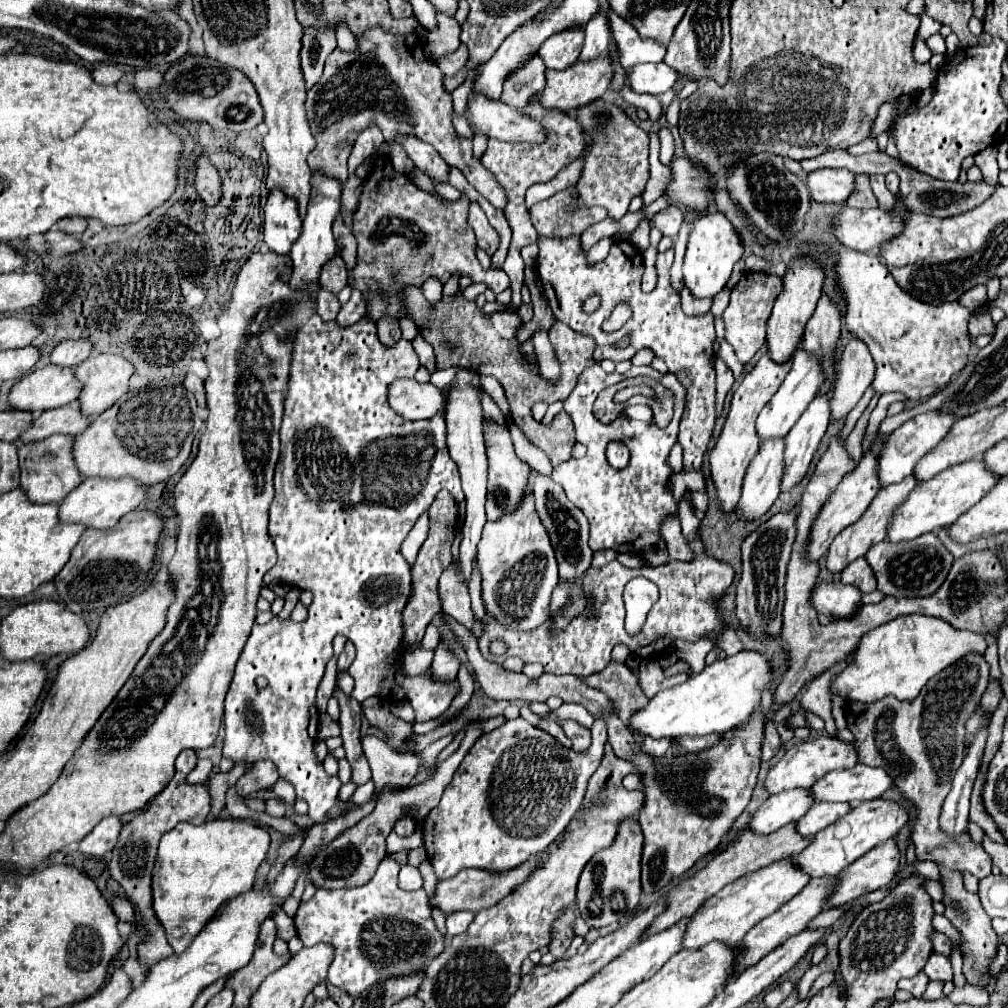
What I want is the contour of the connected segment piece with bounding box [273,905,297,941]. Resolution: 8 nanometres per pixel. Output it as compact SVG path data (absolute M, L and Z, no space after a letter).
M277 905L275 911L273 911L273 921L277 925L277 939L283 939L283 941L289 941L291 937L295 937L295 925L293 925L293 919L285 915L285 911Z

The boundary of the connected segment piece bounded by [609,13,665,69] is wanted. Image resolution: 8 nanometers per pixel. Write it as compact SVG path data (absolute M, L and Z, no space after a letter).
M617 13L609 15L613 39L619 47L619 59L625 69L631 69L641 63L657 63L665 57L665 47L655 43L653 39L641 39L637 29L621 19Z

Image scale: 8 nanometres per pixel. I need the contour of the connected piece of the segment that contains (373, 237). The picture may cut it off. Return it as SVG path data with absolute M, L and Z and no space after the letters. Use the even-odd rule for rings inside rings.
M377 155L371 175L363 181L363 193L355 211L353 235L357 239L357 267L349 281L359 289L371 289L369 309L365 319L377 321L381 315L403 317L399 291L405 285L421 287L429 275L437 275L445 283L453 273L467 275L473 281L487 283L497 295L509 287L509 277L503 269L481 269L475 257L475 235L467 225L469 197L461 195L457 201L441 199L433 193L419 189L409 177L393 171L387 155ZM377 289L389 293L389 301L377 295Z

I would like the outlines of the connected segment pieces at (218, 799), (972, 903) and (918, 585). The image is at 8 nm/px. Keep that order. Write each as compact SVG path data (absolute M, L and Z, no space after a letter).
M235 765L231 771L227 773L213 773L207 777L207 787L211 791L211 817L217 817L223 807L225 807L225 795L227 791L237 783L237 779L243 775L243 765Z
M939 867L939 871L941 871L941 883L945 887L945 897L943 897L945 917L961 931L961 937L965 941L963 943L963 961L965 961L963 963L963 975L967 977L967 983L985 987L989 977L991 977L991 975L987 975L987 965L989 965L989 959L995 953L999 937L991 929L991 919L989 919L989 915L985 915L981 901L979 901L979 895L969 893L963 887L963 875L959 871L951 871L951 869L945 869L945 867Z
M925 533L919 535L917 539L911 541L881 541L873 545L865 559L869 561L875 577L877 577L877 587L885 595L893 597L921 597L921 595L931 595L941 587L945 581L951 565L953 565L953 555L945 549L945 545L939 541L935 533Z

